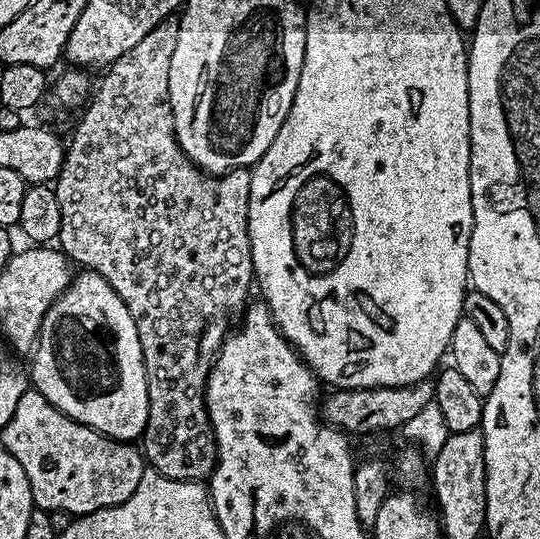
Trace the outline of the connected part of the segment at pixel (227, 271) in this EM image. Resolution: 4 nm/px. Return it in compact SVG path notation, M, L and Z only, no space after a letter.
M174 16L174 17L171 17L171 18L164 18L164 20L162 20L162 22L160 22L160 23L159 23L159 24L155 24L155 28L151 28L151 32L147 32L147 36L143 36L143 40L139 40L139 44L135 44L135 48L131 48L131 52L123 52L123 56L119 56L119 60L115 60L115 61L114 61L114 62L112 62L112 64L110 64L110 66L108 66L108 68L107 68L107 69L106 69L106 70L105 70L105 71L104 71L104 74L105 74L105 79L103 79L103 80L102 80L102 82L101 82L101 87L99 87L99 88L98 88L98 90L97 90L97 87L96 87L96 89L94 89L94 90L93 90L93 91L92 91L92 94L91 94L91 97L90 97L90 98L89 98L89 99L88 99L88 102L87 102L87 105L86 105L86 106L85 106L85 107L84 107L84 110L85 110L85 109L86 109L86 110L85 110L85 115L83 115L83 116L82 116L82 118L81 118L81 119L79 119L79 120L78 120L78 122L77 122L77 127L75 127L75 128L74 128L74 130L73 130L73 139L71 139L71 140L70 140L70 139L68 139L68 142L67 142L67 149L66 149L66 151L65 151L65 160L64 160L64 162L63 162L63 164L62 164L62 165L61 165L61 171L60 171L60 172L59 172L59 176L58 176L58 177L57 177L57 179L55 179L55 189L56 189L56 192L57 192L57 196L58 196L58 202L59 202L59 209L60 209L60 211L61 211L61 213L62 213L62 227L61 227L61 228L59 228L59 232L58 232L58 236L57 236L57 239L56 239L56 241L57 241L57 242L58 242L58 243L59 243L59 249L60 249L60 251L61 251L61 252L62 252L62 253L64 253L64 254L65 254L65 255L66 255L66 257L67 257L67 258L68 258L68 259L69 259L69 261L70 261L70 262L71 262L71 263L73 263L73 264L76 264L76 265L77 265L77 266L78 266L78 267L81 267L81 268L84 268L84 269L86 269L86 270L94 270L94 271L95 271L95 272L96 272L96 274L98 274L98 275L99 275L99 276L103 276L103 280L107 280L107 284L111 284L111 288L115 288L115 292L116 292L116 293L117 293L117 295L118 295L118 296L120 296L120 298L121 298L121 299L122 299L122 300L123 300L123 304L127 304L127 312L131 312L131 320L135 320L135 328L136 328L136 329L137 329L137 331L138 331L138 332L139 332L139 344L140 344L140 345L141 345L141 351L142 351L142 352L143 352L143 356L144 356L144 357L145 357L145 375L146 375L146 376L147 376L147 392L148 392L148 393L149 393L149 415L148 415L148 416L147 416L147 424L146 424L146 425L145 425L145 433L144 433L144 435L143 435L143 443L144 443L144 442L145 442L145 446L144 446L144 445L143 445L143 453L144 453L144 456L145 456L145 461L146 461L146 463L148 463L148 465L149 465L149 466L150 466L150 467L152 467L152 469L155 469L155 470L157 470L157 471L159 471L159 473L160 473L160 474L162 474L162 475L163 475L163 476L167 476L167 477L168 477L168 478L174 478L174 479L175 479L175 480L183 480L183 481L184 481L184 482L201 482L201 481L202 481L202 480L205 480L205 479L208 479L208 478L209 478L209 477L210 477L210 475L212 475L212 472L213 472L213 470L214 470L214 468L216 468L216 467L217 467L217 441L216 441L216 440L215 440L215 436L214 436L214 435L213 435L213 426L212 426L212 424L211 424L211 423L210 423L210 422L209 422L209 409L207 409L207 407L206 407L206 406L205 406L205 385L206 385L206 384L207 384L207 380L208 380L208 379L209 379L209 374L210 374L210 372L212 372L212 371L213 371L213 364L214 364L214 362L216 362L216 361L217 361L217 355L218 355L218 354L220 354L220 352L221 352L221 346L222 346L222 344L224 344L224 342L225 342L225 340L226 340L226 337L227 337L227 335L228 335L228 334L229 334L229 333L230 333L230 330L231 330L231 325L230 325L230 326L229 326L229 321L231 321L231 320L232 320L232 318L233 318L233 314L237 314L237 315L240 315L240 314L241 314L241 313L242 313L242 311L244 311L244 309L245 309L245 307L246 307L246 305L247 305L247 303L248 303L248 302L249 302L249 301L250 301L250 298L251 298L251 295L249 295L249 289L250 289L250 290L251 290L251 291L252 291L252 290L253 290L253 289L254 289L254 286L255 286L255 275L254 275L254 273L253 273L253 261L252 261L252 260L251 260L251 240L250 240L250 239L249 239L249 201L250 201L250 200L251 200L251 173L250 173L250 171L249 171L249 170L248 170L248 169L245 169L245 168L242 168L242 169L239 169L239 170L228 170L228 171L227 171L227 172L226 172L226 173L225 173L225 174L219 174L219 175L216 175L216 176L214 176L214 175L211 175L211 174L207 174L207 173L205 173L205 171L203 171L203 170L200 170L200 168L198 168L198 166L197 166L197 165L195 165L195 163L194 163L194 162L192 162L192 160L191 160L191 159L189 159L189 157L187 157L187 156L186 156L186 154L185 154L185 153L184 153L184 152L183 152L183 148L182 148L182 147L181 147L181 145L180 145L180 144L179 144L179 140L178 140L178 139L177 139L177 133L176 133L176 132L175 132L175 124L174 124L174 123L173 123L173 113L172 113L172 112L171 112L171 100L170 100L170 99L169 99L169 77L170 77L170 76L171 76L171 56L175 56L175 43L177 43L177 41L179 41L179 28L180 28L180 27L181 27L181 19L180 19L180 17L177 17L177 16Z

